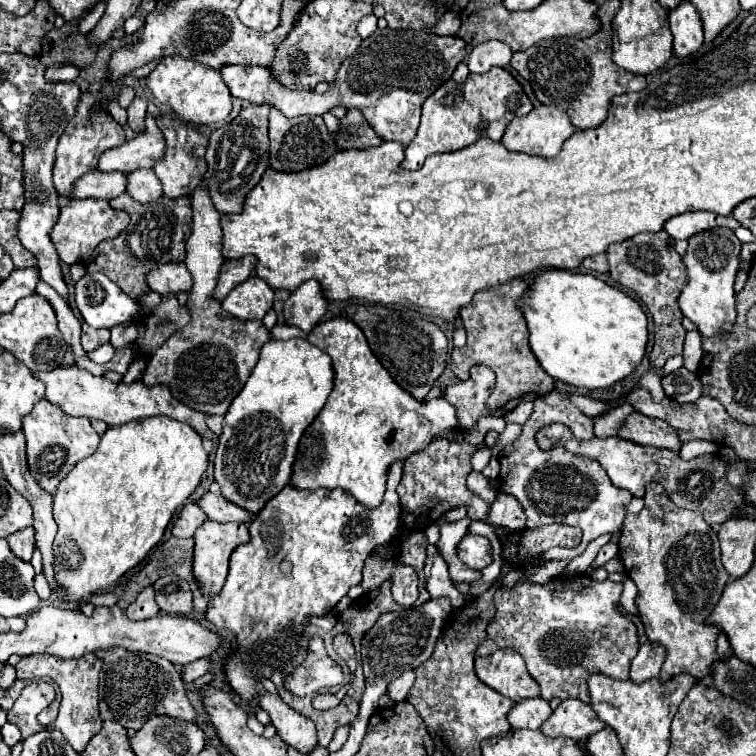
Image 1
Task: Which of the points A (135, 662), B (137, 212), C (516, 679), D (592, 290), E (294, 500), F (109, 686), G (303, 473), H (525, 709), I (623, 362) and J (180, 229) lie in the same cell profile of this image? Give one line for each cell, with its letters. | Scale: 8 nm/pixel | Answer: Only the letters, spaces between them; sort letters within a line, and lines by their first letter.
A F
B J
C
D I
E
G
H

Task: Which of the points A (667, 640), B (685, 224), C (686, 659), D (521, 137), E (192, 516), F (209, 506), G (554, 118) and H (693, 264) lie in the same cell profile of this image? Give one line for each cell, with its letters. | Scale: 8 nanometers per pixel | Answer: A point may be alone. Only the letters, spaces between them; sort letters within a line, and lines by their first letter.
A C
B
D G
E
F
H

